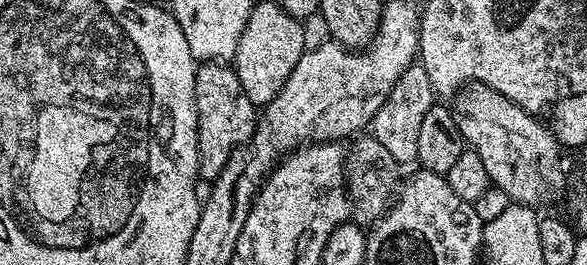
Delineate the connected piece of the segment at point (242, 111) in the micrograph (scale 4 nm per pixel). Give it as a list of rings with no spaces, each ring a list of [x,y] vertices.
[[[203,61],[195,72],[195,108],[199,138],[199,178],[214,181],[229,157],[253,137],[257,108],[249,101],[234,66],[223,61]]]

